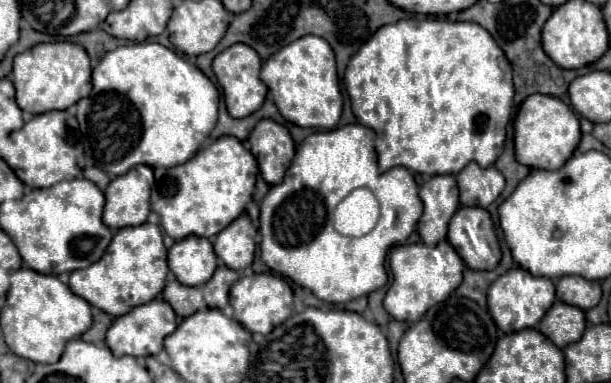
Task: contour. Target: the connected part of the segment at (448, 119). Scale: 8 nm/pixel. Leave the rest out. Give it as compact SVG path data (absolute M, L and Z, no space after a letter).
M444 18L398 20L368 40L348 62L344 74L352 112L362 126L376 132L380 172L404 166L418 174L458 174L474 160L488 168L504 150L506 124L512 110L512 66L496 42L476 22L450 22Z

